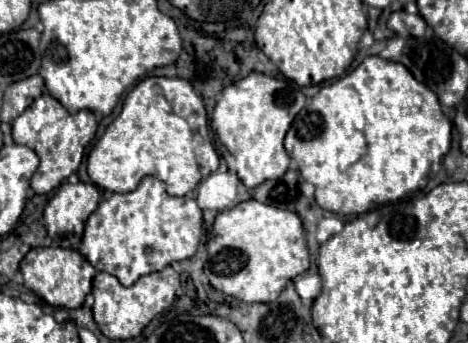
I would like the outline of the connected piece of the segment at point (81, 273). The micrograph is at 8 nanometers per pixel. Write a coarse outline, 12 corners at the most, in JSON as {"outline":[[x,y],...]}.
{"outline":[[29,250],[19,270],[47,304],[79,308],[95,268],[77,250]]}

